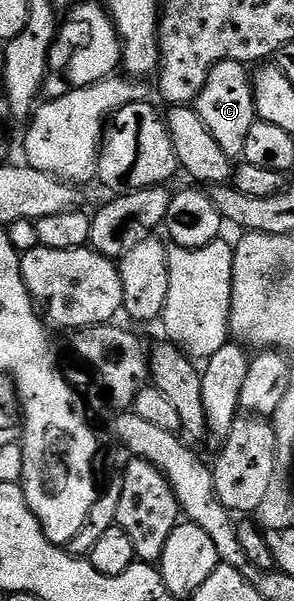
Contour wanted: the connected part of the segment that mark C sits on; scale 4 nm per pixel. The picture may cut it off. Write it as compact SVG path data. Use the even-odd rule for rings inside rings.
M233 60L218 62L214 70L210 70L206 86L202 86L202 94L198 94L194 105L198 118L206 122L206 130L214 134L218 146L222 146L222 150L233 158L243 157L246 134L257 120L252 77L253 73L247 64Z

